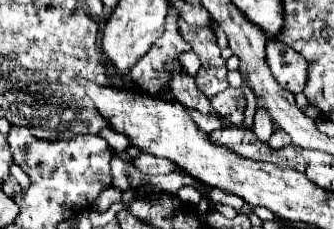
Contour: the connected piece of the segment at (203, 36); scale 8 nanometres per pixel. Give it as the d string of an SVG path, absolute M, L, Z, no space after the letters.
M179 20L179 32L181 36L191 44L193 52L201 60L201 68L197 74L197 86L205 96L215 96L223 92L227 84L227 66L225 60L221 58L221 48L217 46L217 38L211 28L201 28L197 30L189 26L185 20Z

